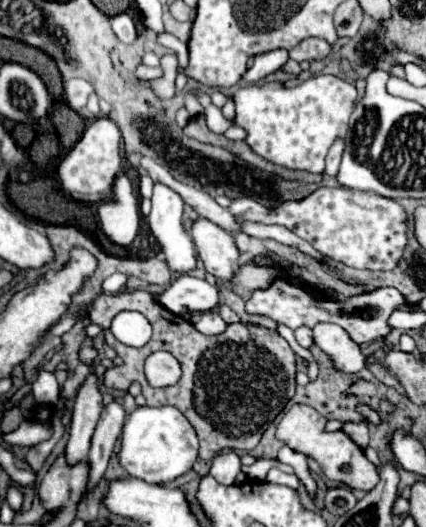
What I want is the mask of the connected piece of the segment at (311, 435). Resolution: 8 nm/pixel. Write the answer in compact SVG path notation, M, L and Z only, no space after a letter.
M294 405L284 415L284 419L278 423L276 437L282 439L292 451L298 451L298 453L304 453L306 457L312 457L330 481L344 483L350 489L370 491L378 483L376 465L366 459L364 451L344 431L336 431L336 435L326 433L324 425L326 425L326 419L322 415L318 415L318 411L314 411L308 405Z

